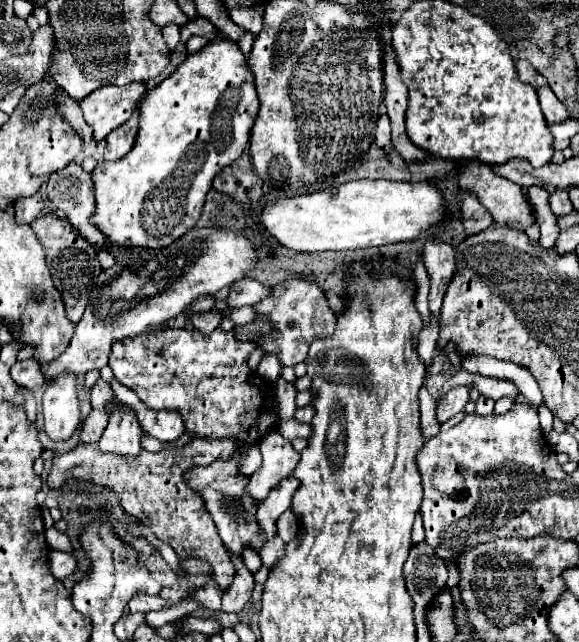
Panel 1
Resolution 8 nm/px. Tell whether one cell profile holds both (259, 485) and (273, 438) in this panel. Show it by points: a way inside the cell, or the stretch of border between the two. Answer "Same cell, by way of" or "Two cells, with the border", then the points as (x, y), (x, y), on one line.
Same cell, by way of (269, 456)

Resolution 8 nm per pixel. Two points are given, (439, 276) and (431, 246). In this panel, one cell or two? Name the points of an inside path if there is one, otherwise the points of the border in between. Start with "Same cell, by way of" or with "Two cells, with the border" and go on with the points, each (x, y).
Same cell, by way of (434, 261)

